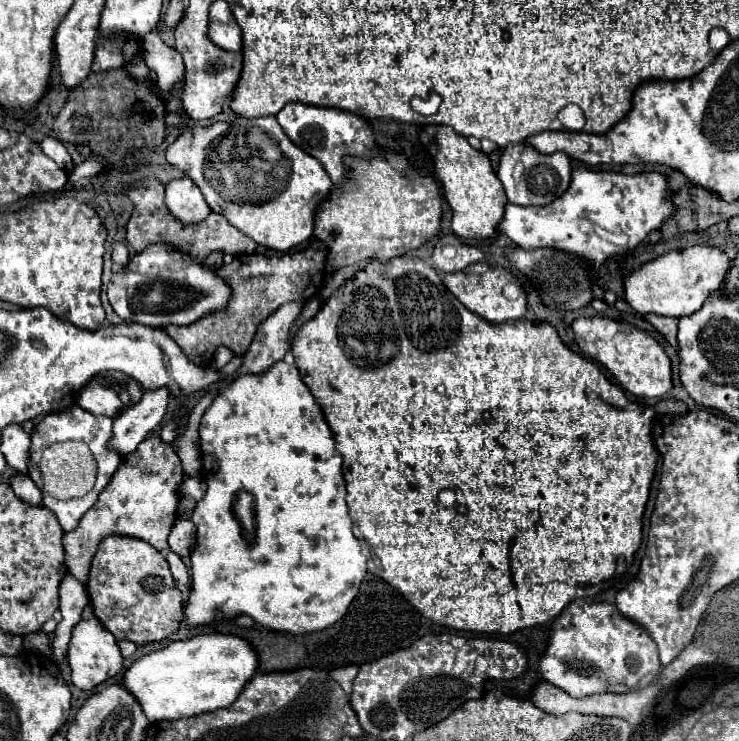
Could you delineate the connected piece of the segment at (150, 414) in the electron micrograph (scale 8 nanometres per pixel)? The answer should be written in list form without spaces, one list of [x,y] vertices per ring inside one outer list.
[[[166,386],[158,390],[146,390],[142,400],[134,406],[124,408],[114,420],[114,450],[128,456],[136,446],[162,422],[166,406],[170,400],[170,390]]]

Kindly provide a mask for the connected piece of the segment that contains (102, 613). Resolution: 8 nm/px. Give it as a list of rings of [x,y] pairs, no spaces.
[[[108,536],[92,560],[88,596],[96,618],[116,640],[130,640],[136,646],[160,642],[178,630],[184,600],[170,574],[164,556],[144,540]]]

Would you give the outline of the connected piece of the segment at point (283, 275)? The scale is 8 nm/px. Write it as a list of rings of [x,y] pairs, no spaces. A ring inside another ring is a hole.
[[[312,240],[302,250],[290,254],[256,252],[250,256],[236,256],[230,266],[220,268],[224,278],[232,284],[228,308],[208,314],[190,326],[166,326],[164,330],[172,336],[172,340],[176,340],[190,360],[196,360],[198,366],[210,366],[212,354],[218,346],[226,346],[234,354],[244,354],[250,348],[258,326],[274,314],[274,310],[292,300],[308,300],[318,292],[324,276],[326,254],[326,246]]]

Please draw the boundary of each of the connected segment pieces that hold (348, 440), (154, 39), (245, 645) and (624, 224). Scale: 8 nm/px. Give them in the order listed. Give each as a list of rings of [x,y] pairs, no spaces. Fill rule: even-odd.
[[[402,256],[388,262],[372,262],[366,270],[346,280],[318,314],[298,330],[292,340],[292,354],[302,380],[318,404],[320,394],[342,394],[342,438],[338,434],[338,450],[344,458],[352,532],[368,558],[368,570],[402,592],[422,616],[452,630],[513,634],[554,620],[574,598],[596,596],[602,584],[618,576],[620,562],[632,564],[642,544],[642,514],[658,462],[650,430],[654,408],[628,400],[624,390],[594,362],[564,346],[550,324],[526,318],[502,324],[486,322],[466,310],[446,290],[430,264],[420,258]],[[440,490],[454,490],[456,502],[452,508],[438,502]]]
[[[156,32],[142,36],[142,42],[144,42],[142,56],[146,66],[156,74],[158,86],[164,92],[172,92],[184,80],[182,56],[174,48],[166,46]]]
[[[210,632],[210,634],[196,634],[188,640],[170,642],[166,648],[142,656],[126,670],[122,686],[138,698],[150,722],[162,722],[162,720],[188,718],[202,712],[214,712],[214,710],[230,706],[238,698],[238,694],[244,690],[244,686],[252,680],[256,670],[258,670],[258,654],[250,646],[250,642],[234,634]]]
[[[576,168],[572,172],[570,190],[550,206],[506,204],[498,232],[506,234],[526,250],[552,246],[578,254],[598,268],[612,254],[634,250],[652,230],[658,230],[664,224],[668,214],[674,212],[666,192],[666,178],[658,172],[616,174]]]

